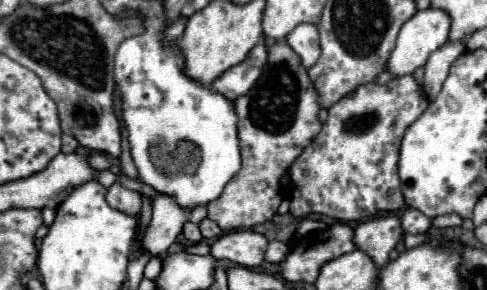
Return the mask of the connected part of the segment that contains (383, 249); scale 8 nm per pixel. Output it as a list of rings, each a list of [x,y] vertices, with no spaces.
[[[386,215],[360,223],[354,231],[352,241],[360,251],[370,255],[378,269],[382,269],[390,261],[388,253],[396,247],[402,235],[404,233],[400,227],[400,219],[396,215]]]

